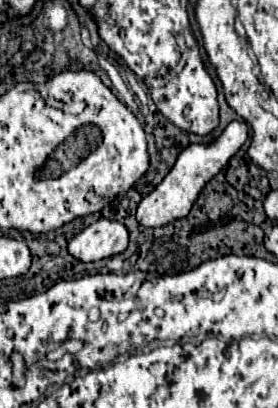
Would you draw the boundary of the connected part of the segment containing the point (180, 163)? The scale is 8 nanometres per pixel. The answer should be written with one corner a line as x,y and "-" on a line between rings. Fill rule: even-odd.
231,121
225,131
221,133
221,137
217,139
217,143
211,145
189,145
185,147
179,157
175,167
167,173
167,177
147,195
143,197
143,201
137,207
137,221
143,227
161,227
167,225
175,219
183,219
189,215
193,203
197,201
199,193
203,191
203,187
229,163
229,159
241,149
241,145
247,141
247,125
243,121

